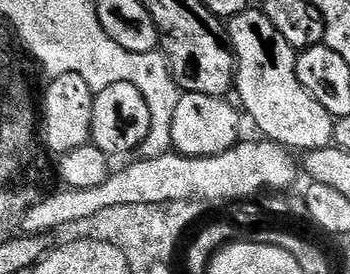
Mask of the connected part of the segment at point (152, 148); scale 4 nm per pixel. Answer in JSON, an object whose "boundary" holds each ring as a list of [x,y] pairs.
{"boundary":[[[115,43],[112,45],[112,49],[108,49],[108,53],[96,53],[96,61],[100,61],[100,65],[96,65],[96,69],[92,69],[92,77],[88,77],[88,73],[82,75],[82,79],[86,79],[86,83],[92,88],[93,94],[106,91],[106,87],[110,87],[114,83],[123,81],[134,83],[134,87],[138,87],[138,91],[142,91],[142,99],[146,99],[146,107],[150,107],[150,131],[144,142],[140,144],[139,156],[161,157],[164,153],[169,152],[172,149],[170,123],[174,119],[174,107],[178,107],[178,99],[182,91],[170,75],[163,52],[153,51],[136,57]]]}

